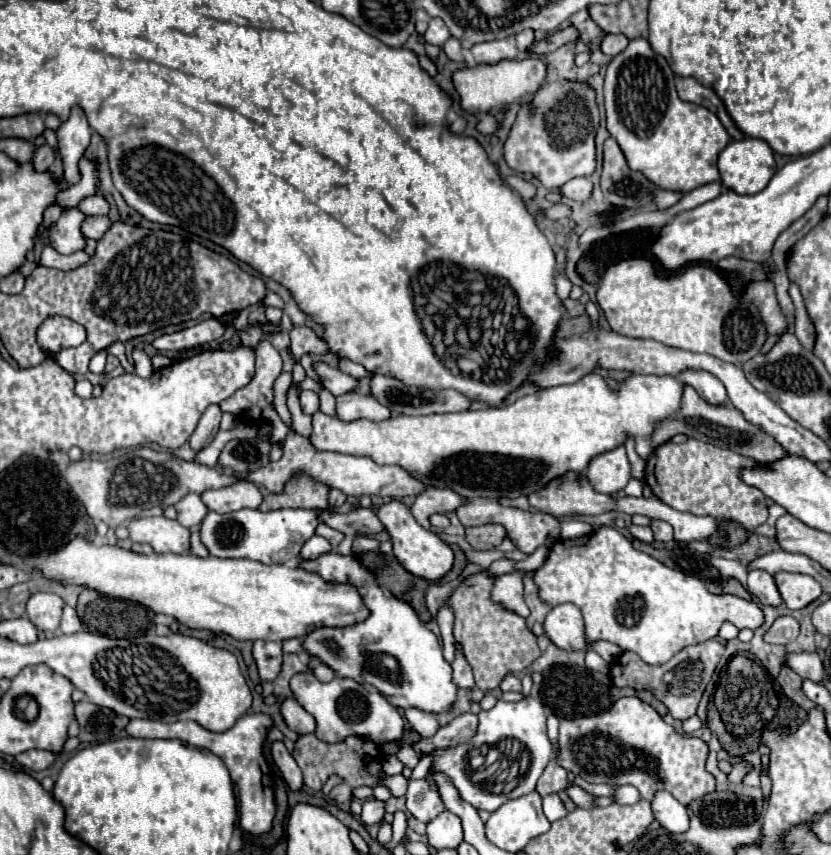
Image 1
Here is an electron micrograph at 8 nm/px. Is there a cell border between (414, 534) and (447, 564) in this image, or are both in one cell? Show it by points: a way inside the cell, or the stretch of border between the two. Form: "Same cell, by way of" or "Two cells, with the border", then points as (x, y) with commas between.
Same cell, by way of (443, 557)

